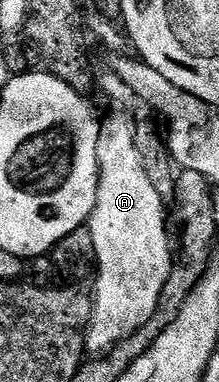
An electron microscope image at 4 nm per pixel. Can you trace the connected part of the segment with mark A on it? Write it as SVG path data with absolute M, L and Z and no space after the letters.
M122 109L111 110L111 115L101 120L102 128L100 129L100 141L96 145L96 157L98 158L98 196L96 197L96 205L94 212L90 215L88 226L92 233L92 245L96 245L96 280L98 284L92 290L92 302L94 304L94 312L90 318L90 328L86 331L86 350L91 356L101 357L110 351L118 343L124 341L128 337L132 337L132 333L136 333L144 325L148 325L148 321L154 318L160 297L164 293L164 285L168 281L172 270L172 235L168 230L168 207L160 197L160 193L156 193L156 187L152 185L152 181L148 181L148 173L144 173L144 161L140 161L140 149L136 149L136 133L138 132L138 123L133 114L127 113Z

